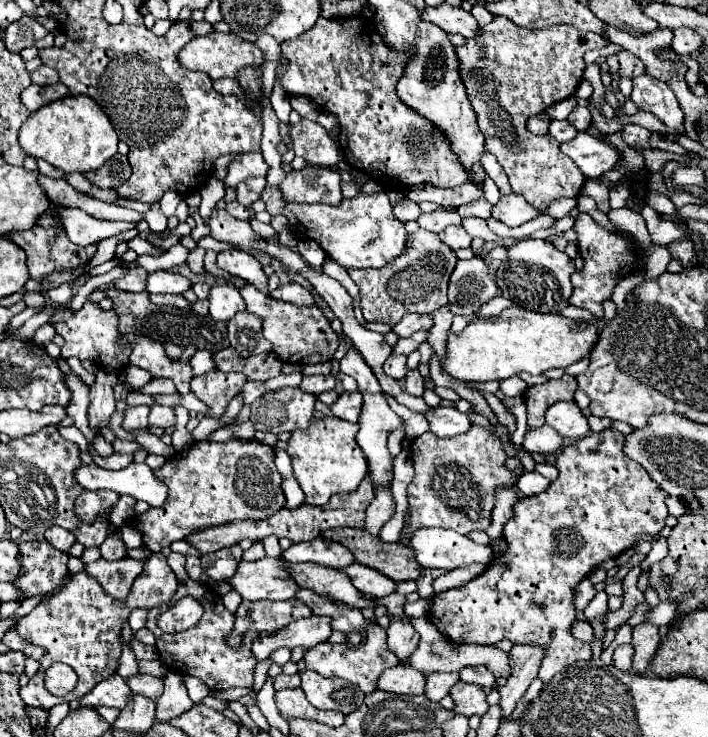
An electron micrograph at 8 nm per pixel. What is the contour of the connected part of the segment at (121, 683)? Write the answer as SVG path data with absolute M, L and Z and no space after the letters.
M113 673L111 677L107 677L105 681L101 681L93 691L89 691L83 699L81 705L83 707L95 707L95 705L107 705L107 707L125 707L127 701L131 697L131 689L127 687L125 679L117 673Z

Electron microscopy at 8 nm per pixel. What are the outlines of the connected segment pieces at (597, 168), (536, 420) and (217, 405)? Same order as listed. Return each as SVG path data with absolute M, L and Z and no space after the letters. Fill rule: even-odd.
M585 131L577 133L573 141L561 143L559 149L575 161L575 165L585 177L593 177L593 179L599 179L605 171L609 171L619 161L619 153L615 145L603 139L595 139Z
M563 375L557 381L527 387L523 393L527 405L527 429L535 429L545 423L545 411L557 401L573 401L577 381L571 375Z
M209 371L201 377L191 379L191 391L211 409L211 417L221 417L229 401L239 393L247 379L241 375L227 375L221 371Z

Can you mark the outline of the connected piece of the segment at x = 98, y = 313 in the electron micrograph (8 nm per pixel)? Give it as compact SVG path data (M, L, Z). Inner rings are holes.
M87 301L77 313L73 313L73 317L69 317L67 321L59 321L59 323L51 323L55 327L55 331L65 339L65 345L61 347L61 357L79 357L81 361L89 359L99 363L101 367L107 369L123 369L127 365L127 351L123 351L123 347L117 345L117 315L113 311L105 311L99 307L99 303L91 303Z

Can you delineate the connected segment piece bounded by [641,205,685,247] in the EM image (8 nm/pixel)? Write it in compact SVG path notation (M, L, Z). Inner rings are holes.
M645 205L645 207L641 209L641 215L643 215L643 219L645 219L645 225L647 225L647 231L649 231L649 235L651 235L651 243L653 243L653 245L667 247L667 245L671 245L673 241L685 239L685 229L677 227L677 225L671 223L671 221L661 219L661 215L659 215L655 209L651 209L649 205Z

